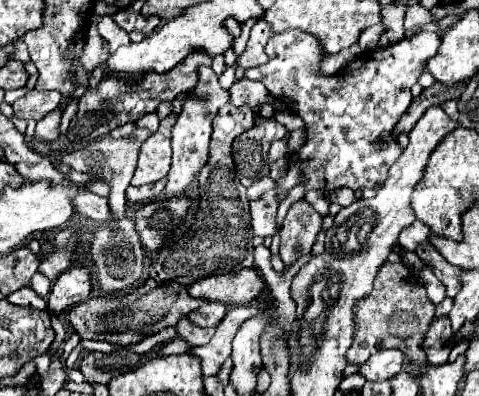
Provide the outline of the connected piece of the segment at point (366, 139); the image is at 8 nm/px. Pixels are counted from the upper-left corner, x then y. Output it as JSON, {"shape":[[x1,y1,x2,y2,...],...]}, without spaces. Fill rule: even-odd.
{"shape":[[288,30,268,40,268,62,248,68,244,76,262,82,274,98,292,106,292,112,306,122,306,142,300,152,290,156,288,174,278,180,278,188,250,202,254,236,266,238,276,232,276,194,290,190,302,180,308,182,306,188,322,190,336,190,342,186,352,190,378,190,384,186,390,166,402,154,402,148,396,146,390,132,410,106,410,88,420,76,422,62,436,54,438,42,440,38,436,32,420,32,410,40,364,52,350,62,350,66,344,66,332,76,318,76,318,64,326,54,314,36],[380,138,384,138,386,146,372,146]]}

